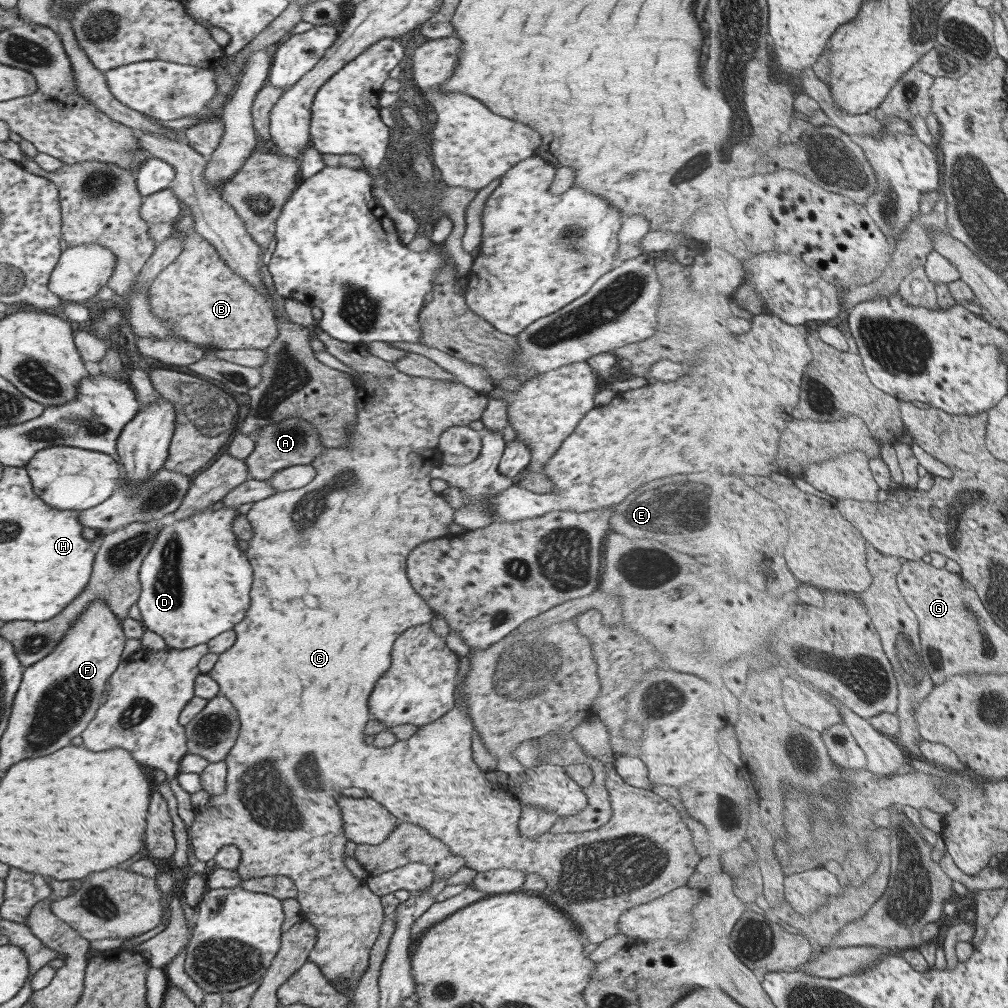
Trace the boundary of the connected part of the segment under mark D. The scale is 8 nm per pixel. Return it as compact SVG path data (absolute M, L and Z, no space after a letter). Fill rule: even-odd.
M254 503L239 505L237 508L202 510L185 520L166 524L158 531L138 571L141 593L137 605L146 629L162 636L167 648L184 650L194 645L207 644L222 632L234 628L246 616L250 608L250 588L254 574L245 552L238 547L240 538L234 533L234 524L237 517L247 515L252 506Z

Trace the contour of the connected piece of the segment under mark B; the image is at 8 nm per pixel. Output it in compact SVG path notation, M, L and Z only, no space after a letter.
M192 214L174 222L174 233L182 238L182 251L150 284L152 313L168 321L176 336L197 345L222 350L268 348L278 336L278 322L271 305L252 284L230 270L218 250L198 234L194 223Z

